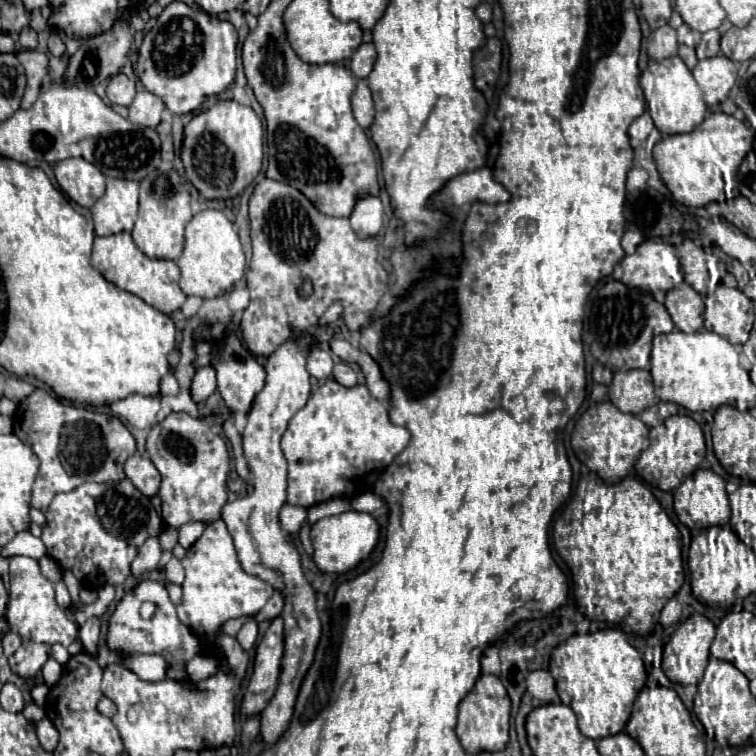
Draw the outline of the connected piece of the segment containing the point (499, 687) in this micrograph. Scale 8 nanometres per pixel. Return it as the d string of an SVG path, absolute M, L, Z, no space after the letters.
M481 675L475 689L463 699L459 707L459 725L457 725L457 737L463 745L463 749L469 755L479 753L493 753L503 751L509 743L509 722L511 715L511 699L507 695L507 689L503 687L501 679L495 675Z

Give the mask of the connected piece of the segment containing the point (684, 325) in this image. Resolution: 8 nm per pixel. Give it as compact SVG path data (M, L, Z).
M681 283L681 287L669 291L665 307L679 331L695 333L703 327L703 297L691 285Z

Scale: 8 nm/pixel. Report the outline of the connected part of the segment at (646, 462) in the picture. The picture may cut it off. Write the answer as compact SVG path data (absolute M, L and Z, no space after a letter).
M673 415L651 429L651 445L641 453L635 469L647 485L659 487L663 491L673 491L681 485L683 479L687 479L695 469L699 469L703 457L705 441L701 427L687 415Z

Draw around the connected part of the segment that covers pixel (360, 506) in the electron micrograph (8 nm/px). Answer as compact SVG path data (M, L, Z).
M363 493L359 497L355 497L351 501L353 509L355 511L363 511L363 513L373 513L375 509L379 509L383 503L381 503L381 497L377 497L375 493Z

